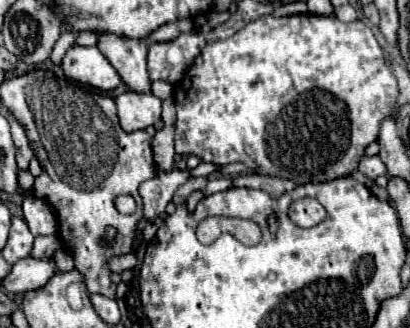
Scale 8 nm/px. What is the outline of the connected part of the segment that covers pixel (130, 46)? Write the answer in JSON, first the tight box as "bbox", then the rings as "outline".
{"bbox":[97,34,151,94],"outline":[[[99,34],[97,48],[113,64],[121,80],[137,92],[147,94],[151,80],[147,74],[147,44],[117,34]]]}

